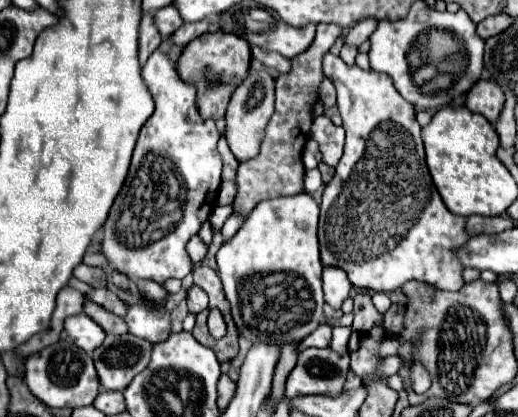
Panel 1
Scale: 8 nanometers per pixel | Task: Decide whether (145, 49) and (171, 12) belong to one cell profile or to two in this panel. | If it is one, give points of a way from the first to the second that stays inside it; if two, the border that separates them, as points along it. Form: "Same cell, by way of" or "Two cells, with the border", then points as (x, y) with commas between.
Two cells, with the border (156, 11), (154, 15), (154, 21), (156, 27), (158, 28), (158, 31), (160, 32), (160, 35), (162, 35), (163, 37), (163, 40)

